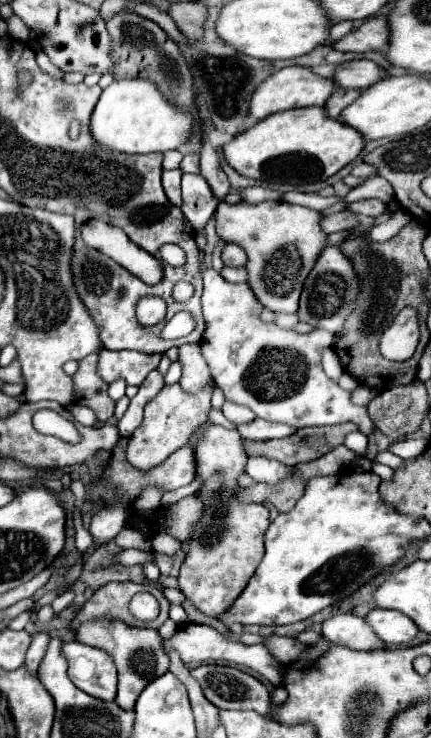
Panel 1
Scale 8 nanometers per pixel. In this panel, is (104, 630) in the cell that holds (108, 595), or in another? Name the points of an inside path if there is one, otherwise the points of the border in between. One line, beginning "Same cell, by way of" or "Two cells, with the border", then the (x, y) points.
Two cells, with the border (72, 633), (84, 621), (105, 619), (107, 616), (111, 620), (122, 620), (124, 623), (134, 627), (158, 630)

